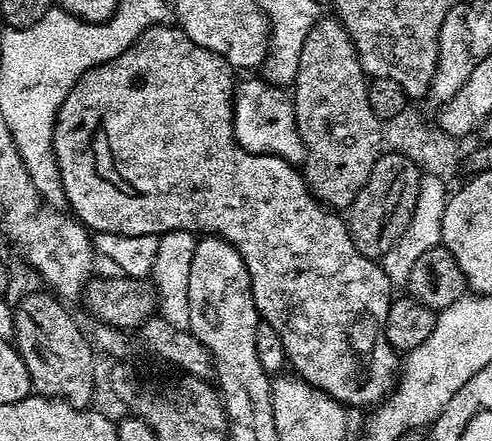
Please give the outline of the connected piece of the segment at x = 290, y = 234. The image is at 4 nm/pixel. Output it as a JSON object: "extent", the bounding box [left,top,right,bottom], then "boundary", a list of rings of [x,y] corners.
{"extent":[53,23,401,410],"boundary":[[[170,23],[158,24],[145,34],[141,34],[117,58],[108,64],[89,70],[69,90],[65,102],[61,102],[61,110],[55,119],[53,130],[53,150],[57,158],[57,166],[61,170],[61,186],[65,190],[66,207],[80,224],[92,233],[108,232],[109,234],[149,234],[162,236],[164,232],[185,230],[196,234],[214,234],[227,240],[241,254],[245,262],[245,270],[249,270],[253,302],[259,311],[260,321],[273,330],[281,338],[281,346],[287,355],[287,364],[295,367],[294,375],[312,384],[317,390],[329,394],[333,399],[348,409],[364,408],[370,410],[383,403],[391,395],[401,372],[401,356],[389,346],[385,338],[385,318],[389,314],[389,306],[393,299],[393,286],[385,274],[382,263],[363,256],[351,237],[347,221],[338,211],[328,210],[316,200],[315,195],[307,188],[302,171],[294,164],[287,164],[279,157],[255,155],[245,151],[234,136],[234,106],[232,97],[237,85],[236,78],[231,77],[233,69],[213,50],[205,50],[197,46],[184,34],[183,29]]]}

